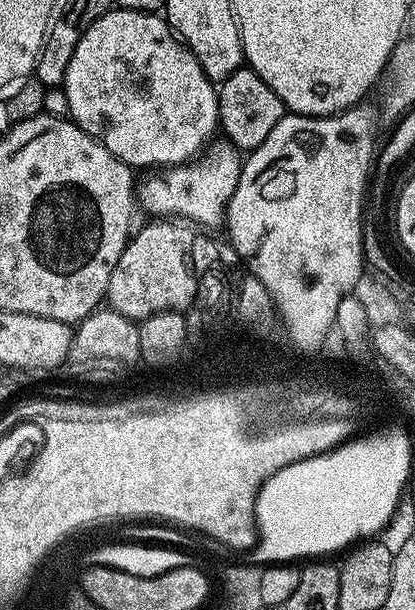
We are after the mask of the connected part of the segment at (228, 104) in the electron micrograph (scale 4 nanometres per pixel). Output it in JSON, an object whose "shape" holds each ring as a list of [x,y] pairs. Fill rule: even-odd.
{"shape":[[[249,67],[236,70],[232,75],[228,75],[226,81],[217,86],[218,94],[218,124],[225,140],[230,141],[239,151],[249,151],[260,147],[264,139],[268,139],[268,134],[272,132],[272,127],[280,123],[282,117],[287,116],[288,110],[285,103],[256,75],[256,71]]]}

